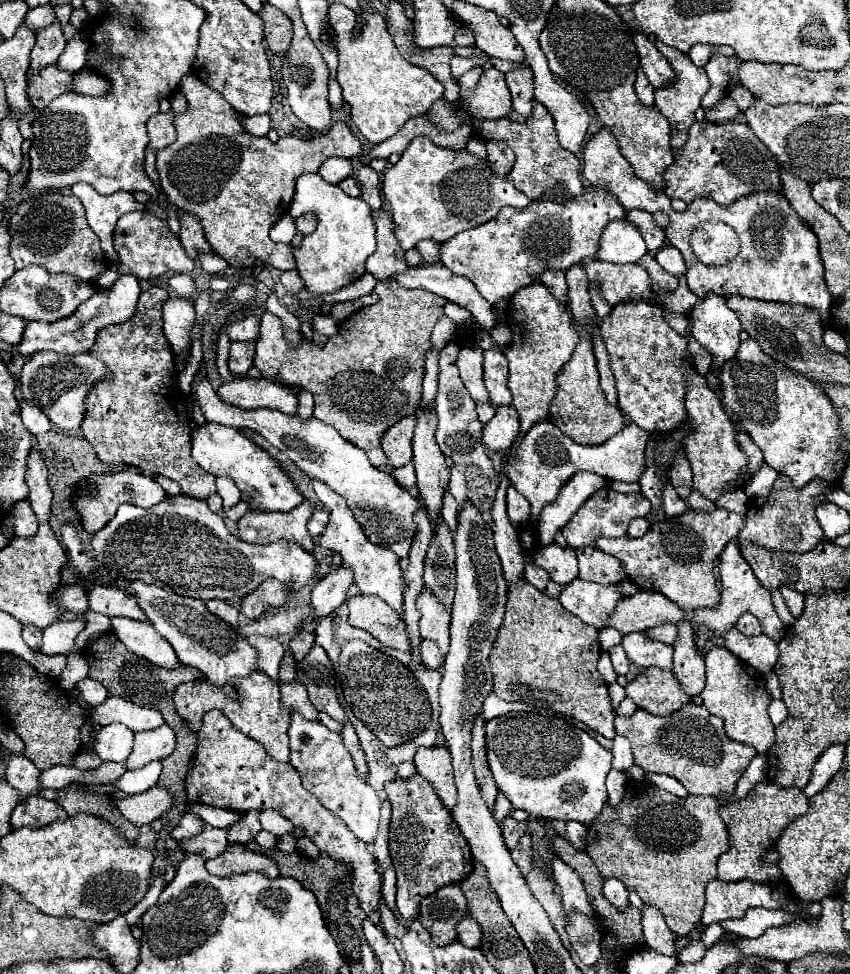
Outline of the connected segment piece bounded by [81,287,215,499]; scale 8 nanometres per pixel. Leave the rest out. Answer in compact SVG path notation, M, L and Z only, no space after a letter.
M151 287L141 293L137 313L127 323L109 325L99 331L99 337L91 349L91 355L105 361L105 365L111 371L111 379L101 383L103 389L89 391L87 415L81 423L81 433L95 447L95 453L103 463L133 465L133 467L139 467L141 471L169 477L181 485L185 495L195 499L207 499L209 495L213 495L215 477L203 471L191 457L191 425L189 425L191 421L183 405L183 393L177 387L177 375L173 373L175 357L169 341L163 335L161 307L167 297L169 293L165 289Z

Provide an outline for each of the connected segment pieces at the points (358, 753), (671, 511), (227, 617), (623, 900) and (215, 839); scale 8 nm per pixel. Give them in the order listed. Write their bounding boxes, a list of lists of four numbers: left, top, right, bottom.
[[341,721,367,777],[661,479,687,517],[207,599,239,627],[603,879,629,909],[177,825,227,859]]

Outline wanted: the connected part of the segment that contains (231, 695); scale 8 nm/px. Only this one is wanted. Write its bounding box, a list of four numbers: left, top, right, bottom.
[173,671,291,763]

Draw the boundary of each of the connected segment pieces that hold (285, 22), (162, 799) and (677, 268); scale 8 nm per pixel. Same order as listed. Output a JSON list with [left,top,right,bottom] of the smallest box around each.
[[259,5,293,53],[113,785,175,825],[655,245,685,275]]

